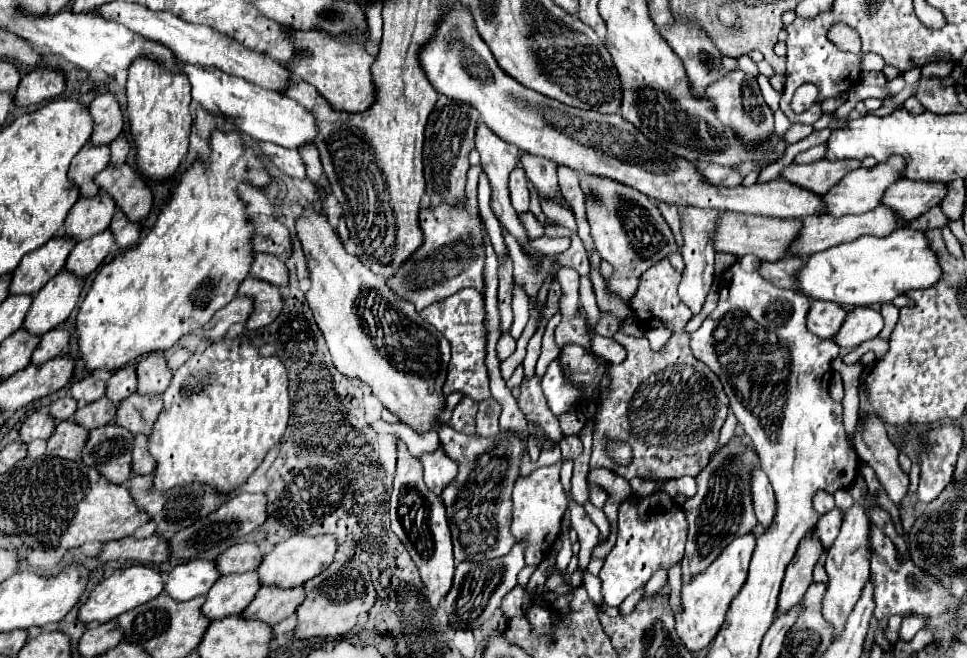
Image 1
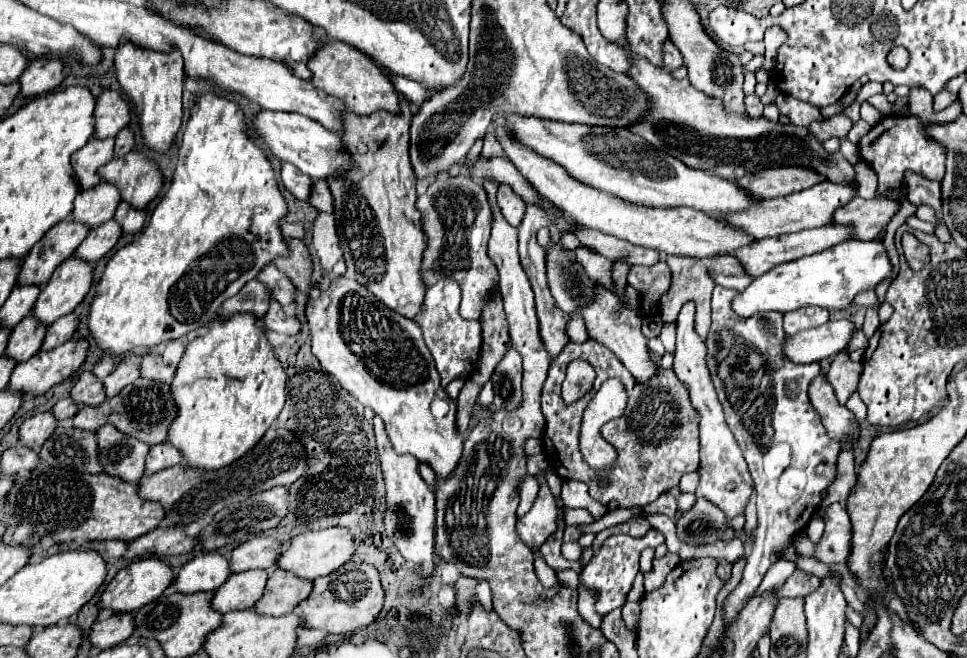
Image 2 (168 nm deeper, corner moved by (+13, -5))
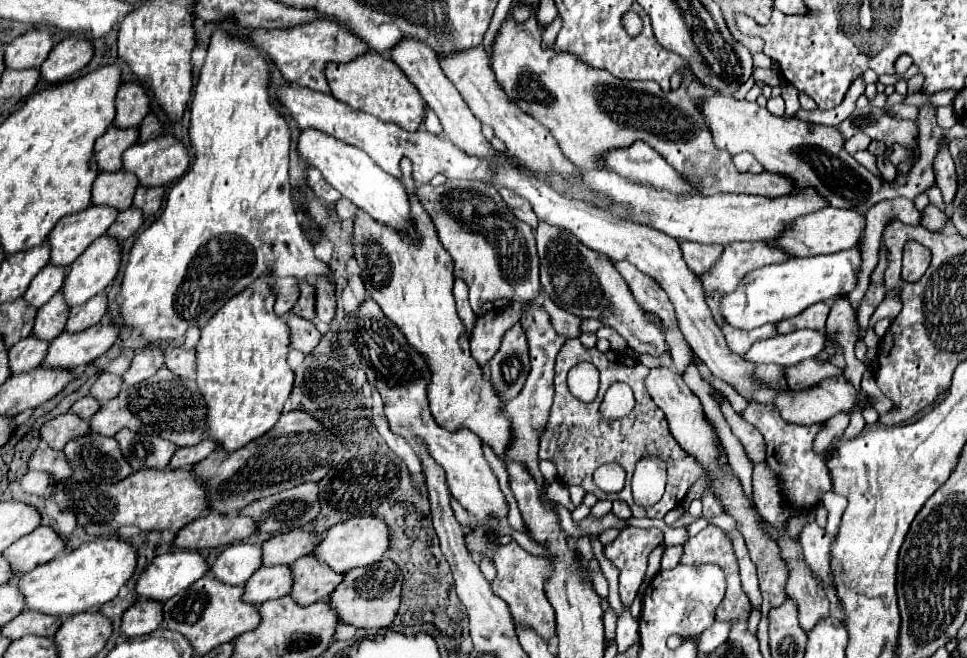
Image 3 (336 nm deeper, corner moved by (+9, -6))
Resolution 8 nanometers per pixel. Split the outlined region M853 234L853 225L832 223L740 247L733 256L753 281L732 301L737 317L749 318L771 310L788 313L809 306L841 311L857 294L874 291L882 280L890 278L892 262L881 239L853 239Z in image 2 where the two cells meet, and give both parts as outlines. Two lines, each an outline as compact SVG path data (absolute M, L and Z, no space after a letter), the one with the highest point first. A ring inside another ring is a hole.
M832 223L815 229L801 230L800 233L762 238L756 242L749 243L749 246L740 247L733 256L736 256L737 261L741 262L741 266L744 266L745 273L755 279L765 272L773 270L773 267L780 266L780 264L792 262L792 260L802 258L803 256L810 256L817 252L823 252L837 243L844 242L844 240L851 240L853 239L853 234L853 225Z
M881 239L844 240L823 252L773 267L773 270L753 279L748 288L733 299L732 308L737 317L741 318L771 310L788 313L809 306L841 311L852 304L857 294L874 291L891 274L892 262Z

